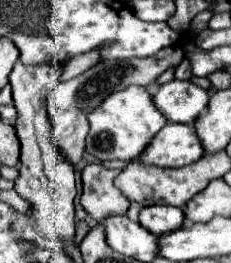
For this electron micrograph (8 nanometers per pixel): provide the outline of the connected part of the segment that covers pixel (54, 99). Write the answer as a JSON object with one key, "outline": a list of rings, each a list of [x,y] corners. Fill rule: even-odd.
{"outline":[[[170,46],[158,52],[158,56],[150,58],[132,58],[132,60],[110,60],[104,64],[92,66],[88,72],[68,80],[60,82],[48,96],[48,114],[50,114],[50,124],[52,124],[52,142],[56,150],[70,162],[78,164],[82,160],[84,148],[86,148],[86,134],[90,130],[90,124],[86,120],[88,112],[92,112],[106,96],[110,96],[114,90],[124,90],[132,84],[142,84],[142,86],[152,86],[156,78],[170,66],[178,66],[182,62],[182,48],[180,46]]]}

